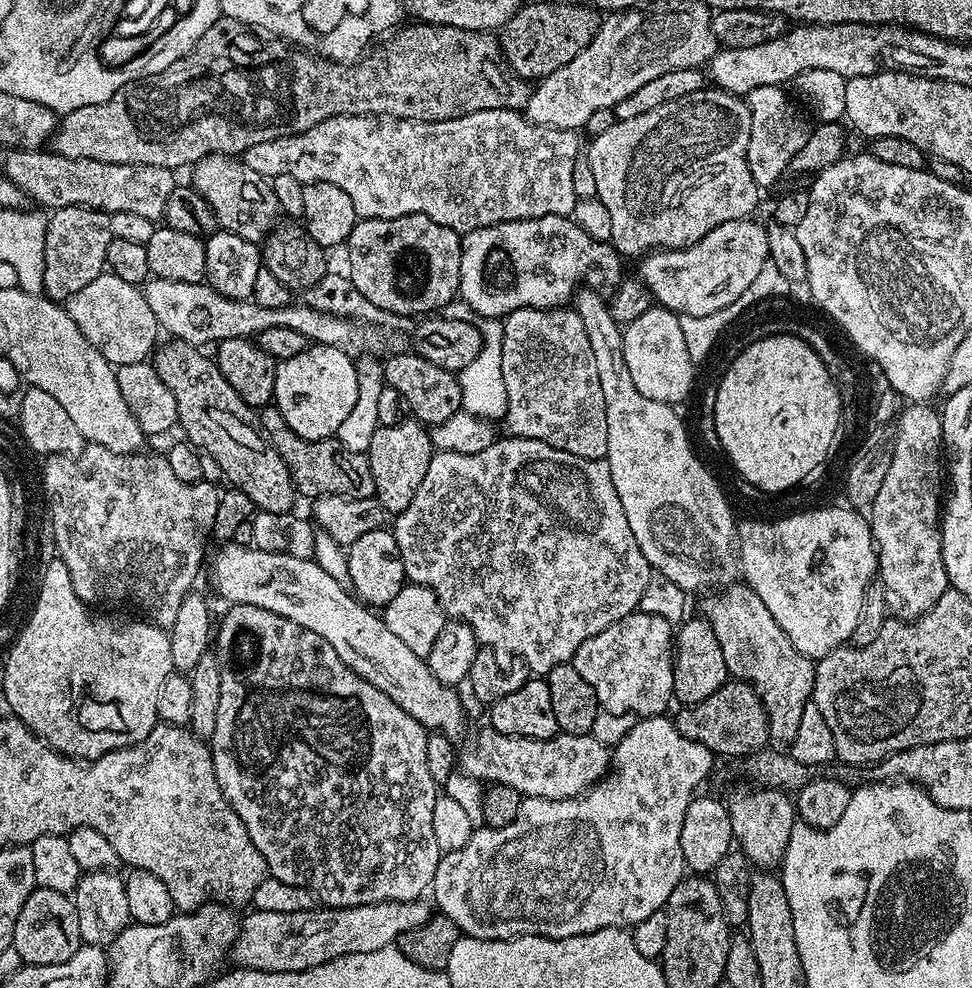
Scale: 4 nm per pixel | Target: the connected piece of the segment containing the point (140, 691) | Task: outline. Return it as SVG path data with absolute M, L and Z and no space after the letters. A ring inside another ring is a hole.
M58 558L52 559L47 567L36 597L39 598L40 604L35 619L32 620L31 627L21 627L16 633L10 644L12 649L8 652L8 661L4 664L4 700L12 711L9 713L15 719L21 720L35 736L41 736L55 752L78 760L96 760L102 754L110 754L119 748L128 748L132 744L142 742L142 738L146 738L146 734L150 734L150 730L154 730L158 722L158 690L162 690L162 682L166 682L166 678L174 671L170 654L171 635L147 618L111 620L108 616L95 616L92 613L95 611L89 605L83 604L78 594L74 594L74 582L70 582L70 570L66 570L64 563Z

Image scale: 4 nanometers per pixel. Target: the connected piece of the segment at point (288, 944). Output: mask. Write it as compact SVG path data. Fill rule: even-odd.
M427 899L407 900L406 902L378 902L363 904L349 908L329 908L314 906L298 914L274 914L273 912L249 911L249 916L239 921L236 941L232 944L230 960L237 969L249 968L259 972L301 972L314 966L322 966L326 962L334 962L334 958L342 958L346 954L370 954L370 950L382 950L395 945L397 938L406 930L414 930L414 926L422 926L430 915Z

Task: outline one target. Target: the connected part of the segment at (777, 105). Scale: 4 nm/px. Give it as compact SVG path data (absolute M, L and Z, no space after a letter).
M758 86L758 90L749 92L746 97L750 110L750 146L746 150L746 158L756 187L761 190L774 187L786 176L790 158L798 154L810 131L810 124L804 121L805 113L797 107L793 97L784 91L781 86Z

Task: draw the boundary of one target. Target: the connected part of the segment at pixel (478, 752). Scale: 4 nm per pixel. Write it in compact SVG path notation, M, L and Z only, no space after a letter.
M484 726L481 732L473 734L472 744L459 745L458 768L463 775L473 776L481 782L514 786L514 790L518 790L524 798L569 800L583 796L608 775L610 748L590 734L579 736L560 732L539 740L502 734L495 732L491 726Z

